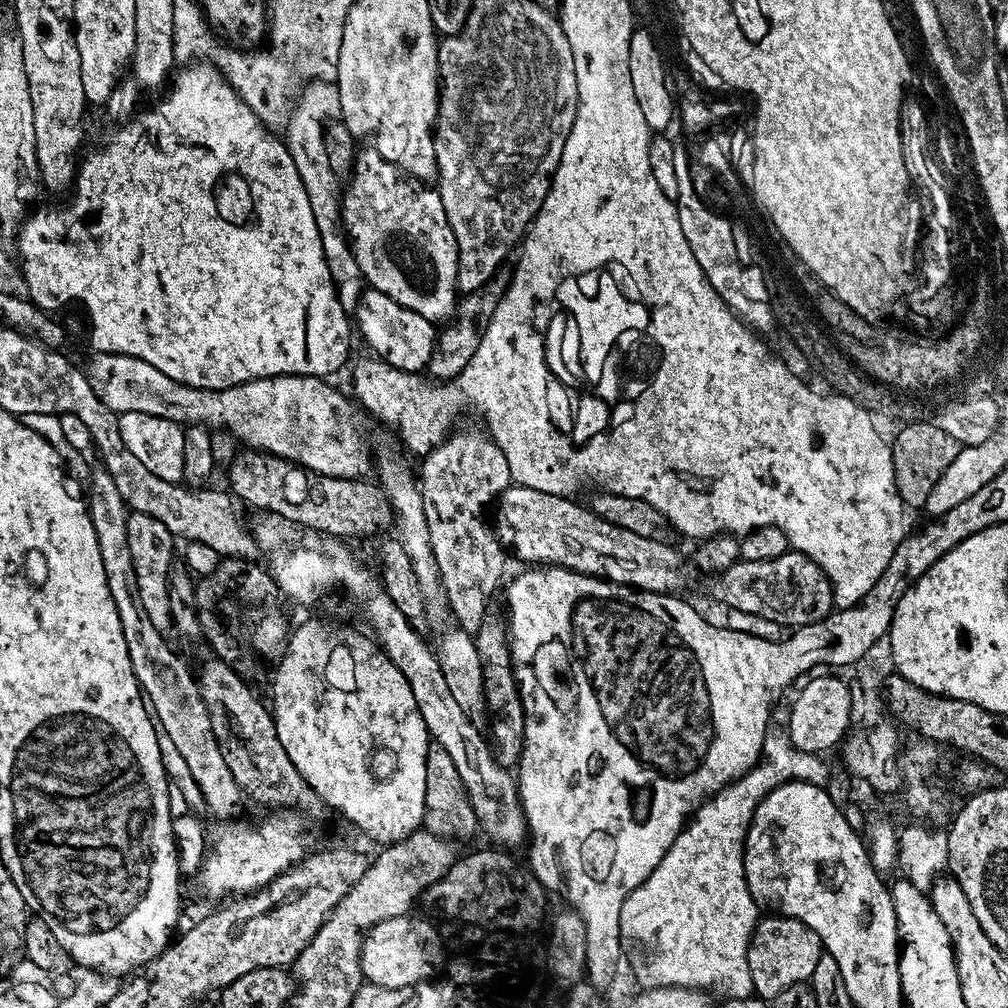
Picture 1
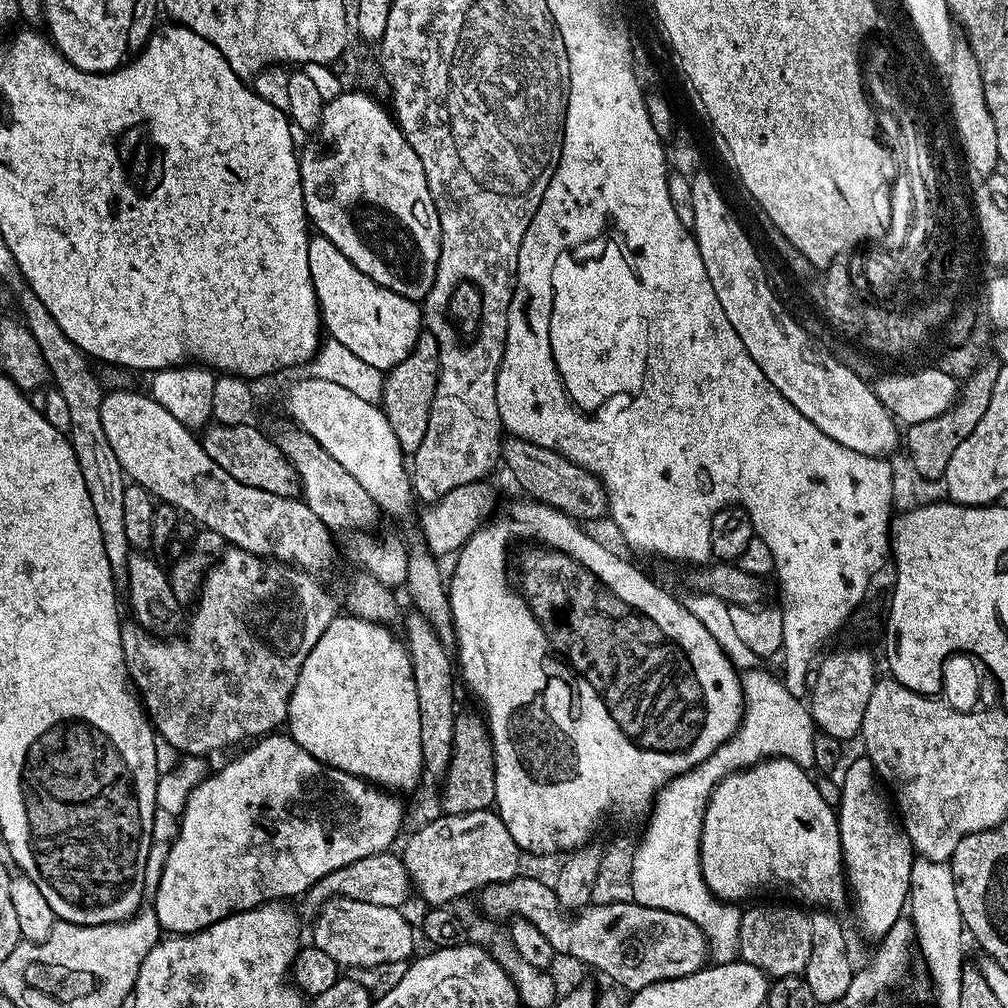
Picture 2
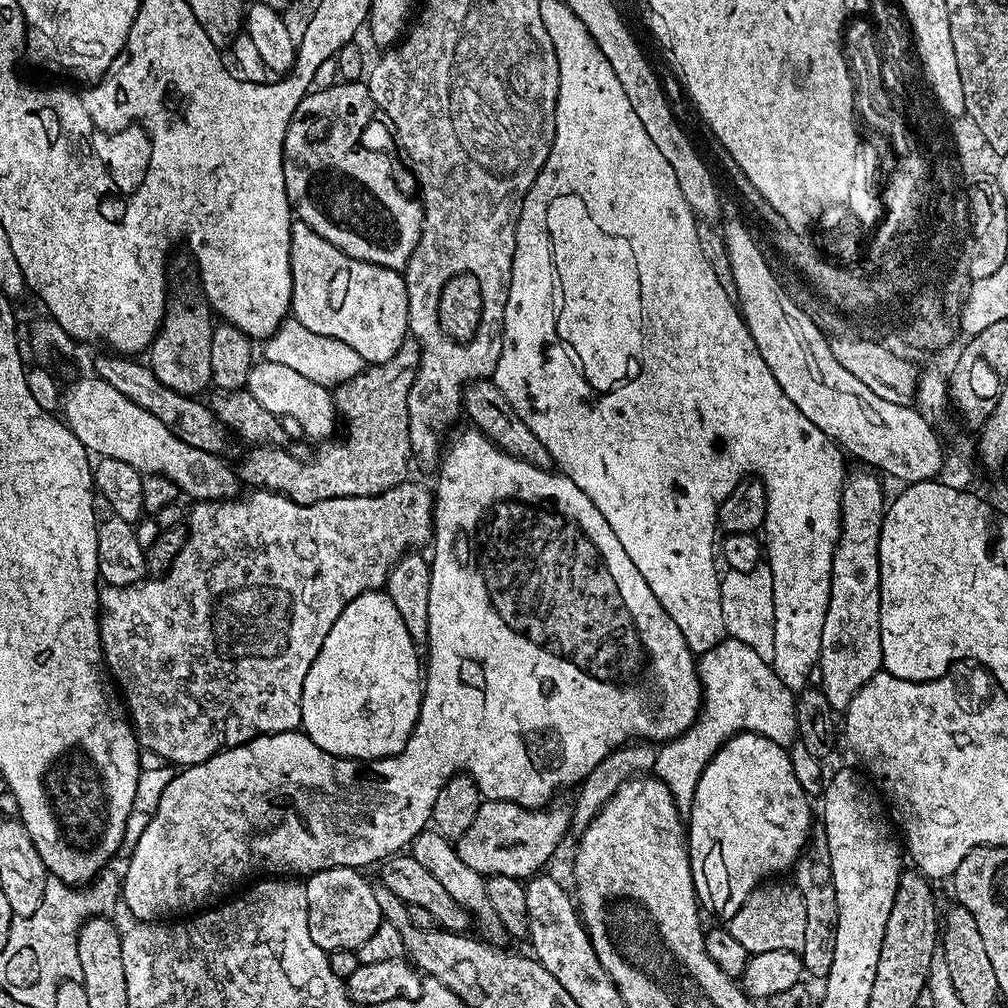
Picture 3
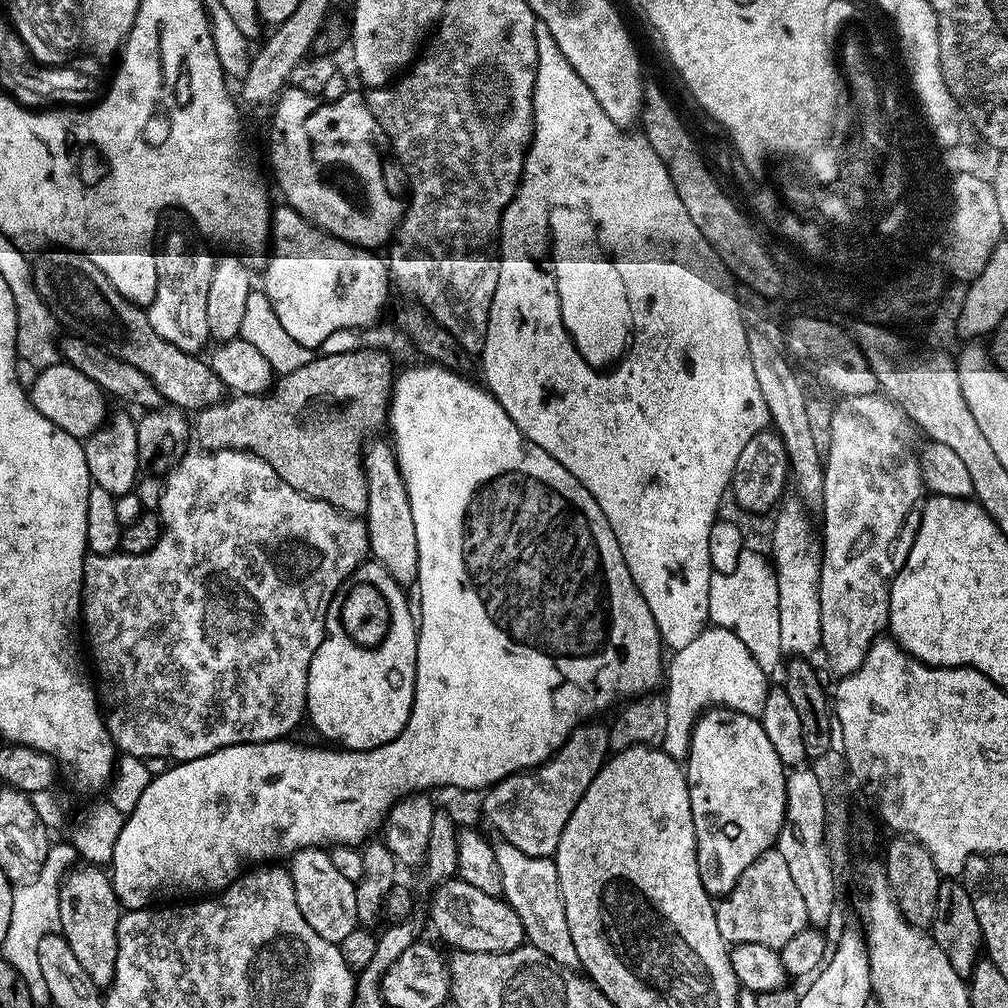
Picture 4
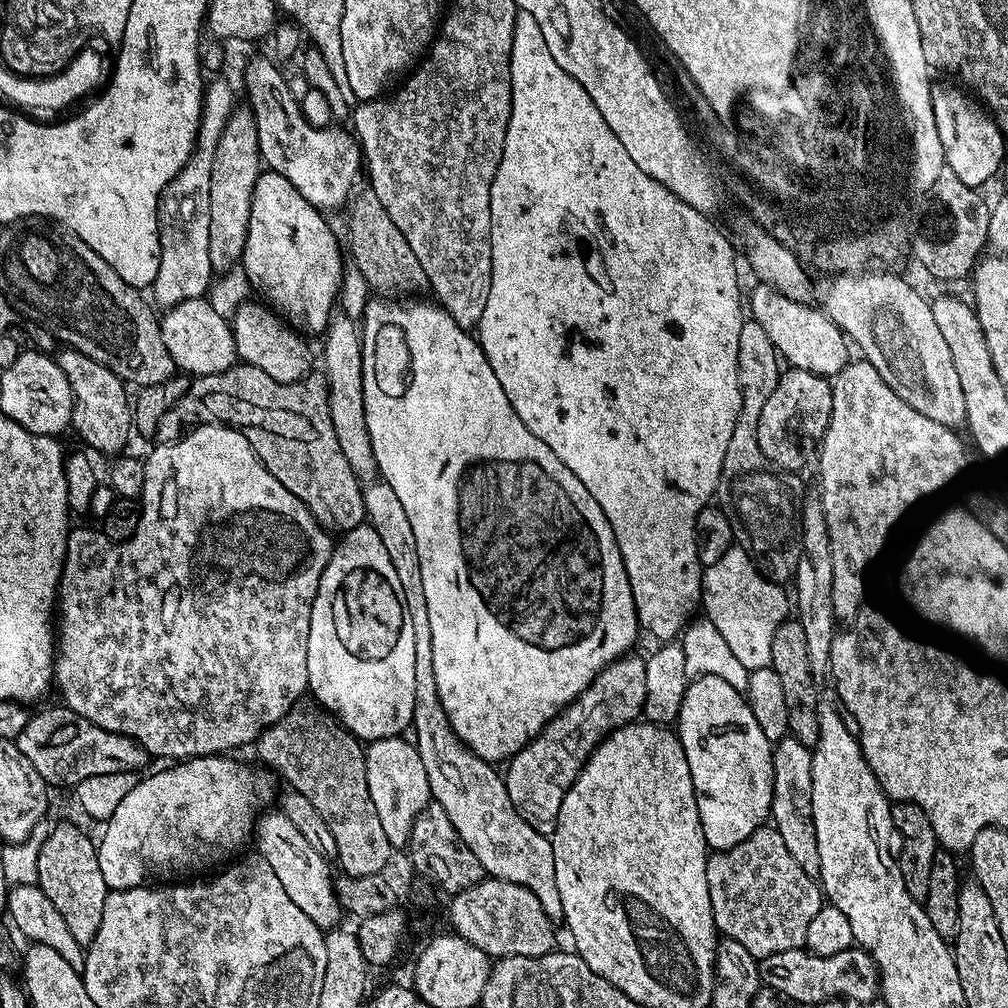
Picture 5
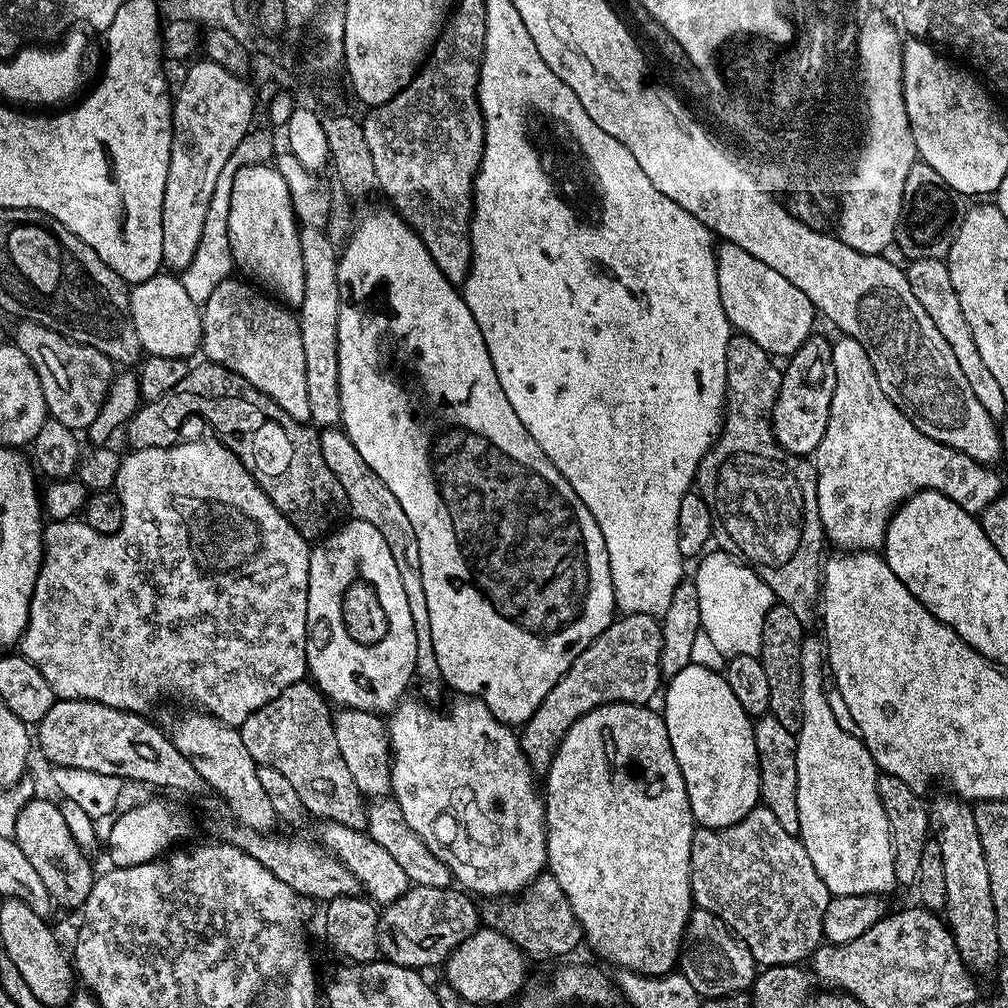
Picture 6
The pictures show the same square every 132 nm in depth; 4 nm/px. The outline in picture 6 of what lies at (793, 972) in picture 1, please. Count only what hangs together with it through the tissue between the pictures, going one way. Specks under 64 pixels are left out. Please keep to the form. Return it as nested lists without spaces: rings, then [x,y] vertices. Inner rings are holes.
[[[757,806],[734,826],[697,827],[692,839],[695,907],[713,912],[728,924],[752,951],[757,965],[809,959],[823,941],[822,918],[831,897],[797,833],[782,830],[768,808]]]

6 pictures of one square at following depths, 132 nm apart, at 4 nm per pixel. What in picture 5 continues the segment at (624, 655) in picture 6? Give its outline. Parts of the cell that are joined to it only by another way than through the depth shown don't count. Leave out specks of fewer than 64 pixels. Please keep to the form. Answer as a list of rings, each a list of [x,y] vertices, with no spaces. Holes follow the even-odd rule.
[[[636,655],[621,656],[613,664],[603,668],[590,682],[586,691],[578,694],[578,698],[571,700],[525,748],[518,750],[515,756],[507,761],[508,772],[505,771],[503,777],[506,790],[510,794],[510,802],[514,802],[518,814],[522,814],[522,818],[534,830],[551,834],[556,829],[556,819],[558,810],[562,806],[562,798],[566,798],[570,786],[583,770],[584,763],[588,761],[588,755],[607,738],[608,733],[641,719],[646,700],[646,666],[645,657]]]

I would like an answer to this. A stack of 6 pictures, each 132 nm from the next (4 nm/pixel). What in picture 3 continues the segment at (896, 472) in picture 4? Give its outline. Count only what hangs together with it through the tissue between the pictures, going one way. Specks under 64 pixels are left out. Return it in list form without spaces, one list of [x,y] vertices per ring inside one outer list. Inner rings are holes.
[[[860,470],[864,472],[847,473],[844,481],[844,489],[842,490],[842,498],[840,499],[840,537],[836,543],[836,549],[832,555],[832,585],[830,586],[830,602],[826,610],[826,622],[822,622],[822,646],[820,647],[820,658],[818,661],[818,680],[819,687],[823,688],[826,694],[826,702],[830,702],[830,706],[837,710],[847,710],[850,702],[854,698],[854,694],[858,694],[858,690],[862,690],[862,686],[866,686],[870,682],[870,678],[874,678],[877,672],[882,668],[882,634],[880,633],[880,563],[878,562],[878,538],[880,531],[884,525],[884,509],[886,507],[886,496],[884,500],[884,488],[880,485],[881,477],[872,470]]]

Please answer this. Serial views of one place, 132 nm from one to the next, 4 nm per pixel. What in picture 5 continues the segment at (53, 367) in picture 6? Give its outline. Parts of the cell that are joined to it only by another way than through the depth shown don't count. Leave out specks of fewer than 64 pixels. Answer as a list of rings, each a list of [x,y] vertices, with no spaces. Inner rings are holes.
[[[65,347],[63,351],[58,356],[60,369],[70,382],[74,398],[71,427],[74,432],[76,428],[77,434],[89,444],[87,447],[93,453],[105,452],[108,458],[123,453],[127,449],[124,447],[128,444],[128,435],[133,435],[134,432],[134,404],[130,399],[130,392],[128,396],[129,389],[125,381],[119,380],[102,362],[94,362],[94,358],[74,348]]]

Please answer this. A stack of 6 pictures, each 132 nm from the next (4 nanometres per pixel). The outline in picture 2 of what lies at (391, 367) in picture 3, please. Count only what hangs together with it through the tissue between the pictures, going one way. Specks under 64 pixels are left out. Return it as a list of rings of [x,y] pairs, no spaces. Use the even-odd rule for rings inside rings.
[[[421,334],[416,340],[416,344],[410,350],[410,354],[406,358],[402,358],[402,362],[398,362],[398,366],[394,366],[384,377],[384,395],[382,397],[382,407],[386,418],[390,422],[390,426],[394,428],[394,434],[398,436],[398,442],[402,446],[405,454],[411,454],[418,450],[418,446],[422,446],[422,438],[426,438],[426,422],[430,416],[430,406],[434,402],[434,390],[438,386],[438,378],[440,377],[440,346],[436,343],[431,335]]]

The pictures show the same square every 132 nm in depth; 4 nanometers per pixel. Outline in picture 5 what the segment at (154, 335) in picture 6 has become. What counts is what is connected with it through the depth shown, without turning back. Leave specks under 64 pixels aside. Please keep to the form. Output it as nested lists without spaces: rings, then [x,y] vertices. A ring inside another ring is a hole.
[[[207,299],[178,302],[163,315],[160,320],[162,342],[166,342],[166,350],[170,350],[170,358],[181,373],[192,378],[209,376],[225,372],[237,363],[231,323],[222,314],[215,312]]]

